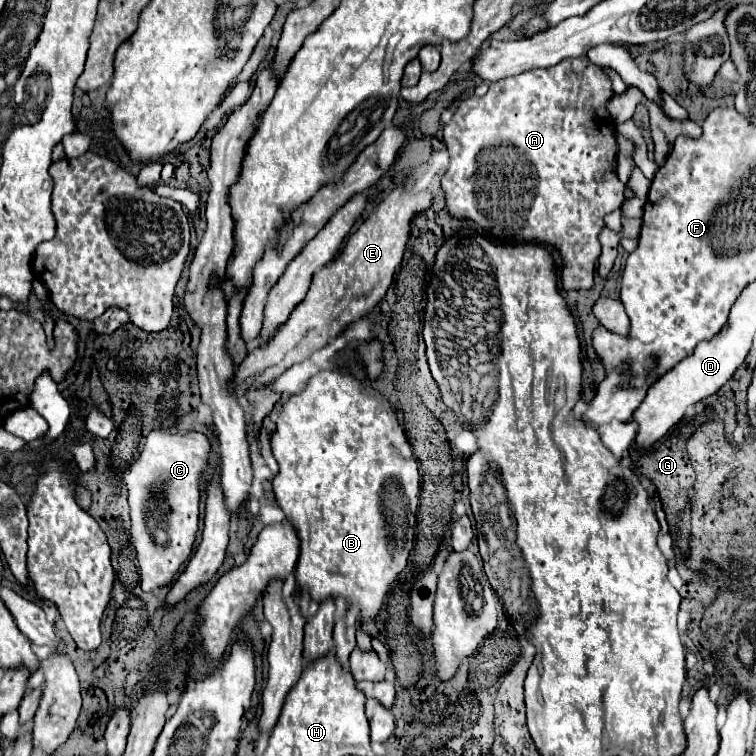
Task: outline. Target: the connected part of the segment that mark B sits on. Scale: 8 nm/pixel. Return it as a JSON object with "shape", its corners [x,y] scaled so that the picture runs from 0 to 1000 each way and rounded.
{"shape":[[[421,491],[415,499],[410,499],[405,515],[397,522],[384,525],[373,536],[373,546],[370,546],[370,554],[365,557],[365,570],[360,573],[357,589],[360,589],[360,599],[370,618],[368,628],[360,636],[360,649],[362,649],[368,671],[376,676],[376,689],[392,700],[394,713],[397,713],[397,734],[394,734],[394,745],[392,745],[392,755],[389,755],[394,782],[407,784],[415,798],[429,798],[434,792],[444,795],[452,790],[458,795],[460,806],[474,803],[474,816],[479,821],[495,821],[500,816],[500,811],[511,803],[511,790],[516,787],[519,776],[524,774],[526,761],[534,755],[540,734],[545,729],[548,700],[550,700],[550,671],[553,671],[553,652],[556,652],[553,612],[545,602],[545,591],[534,575],[534,567],[526,560],[521,541],[500,517],[495,517],[489,509],[479,507],[476,501],[471,501],[460,493],[452,496],[447,491]]]}

